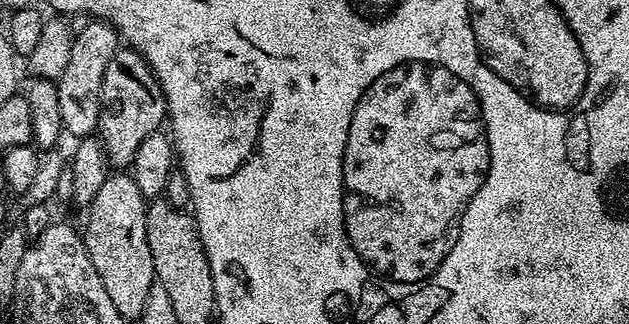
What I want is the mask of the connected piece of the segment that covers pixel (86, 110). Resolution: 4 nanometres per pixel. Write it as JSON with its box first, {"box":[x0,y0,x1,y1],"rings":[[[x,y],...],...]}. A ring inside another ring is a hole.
{"box":[56,20,120,140],"rings":[[[93,20],[80,35],[74,36],[72,53],[64,72],[56,79],[60,96],[60,120],[62,129],[74,140],[89,138],[97,131],[100,116],[100,88],[104,84],[104,72],[108,60],[120,49],[118,31],[108,22]]]}

